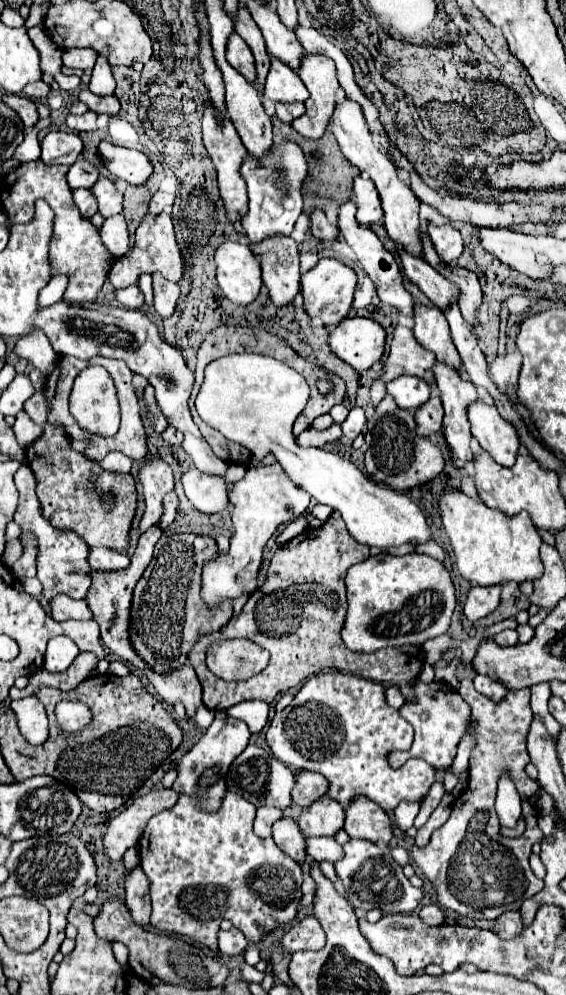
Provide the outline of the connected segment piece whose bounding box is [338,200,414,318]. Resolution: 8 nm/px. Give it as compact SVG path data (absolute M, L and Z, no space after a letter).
M348 200L348 202L344 202L344 204L340 206L338 230L340 230L342 238L344 238L344 240L348 242L348 246L356 252L356 256L358 256L358 260L360 260L364 272L370 276L370 280L374 282L374 286L376 286L376 290L378 290L378 298L380 298L384 304L388 304L390 308L396 308L396 310L402 312L404 316L412 318L412 314L414 314L414 300L412 300L412 294L404 288L402 272L400 272L398 264L396 264L394 256L384 248L384 244L380 242L380 238L378 238L372 230L366 230L366 228L362 228L362 226L356 222L354 214L356 214L354 202Z

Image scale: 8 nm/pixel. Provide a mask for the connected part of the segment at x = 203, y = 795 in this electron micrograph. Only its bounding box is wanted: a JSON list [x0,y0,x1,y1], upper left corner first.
[174,718,250,812]

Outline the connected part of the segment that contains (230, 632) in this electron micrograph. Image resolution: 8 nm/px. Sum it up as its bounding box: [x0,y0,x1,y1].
[188,510,424,710]

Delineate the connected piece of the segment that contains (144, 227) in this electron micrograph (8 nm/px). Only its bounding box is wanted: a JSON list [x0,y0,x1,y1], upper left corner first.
[108,212,184,288]

